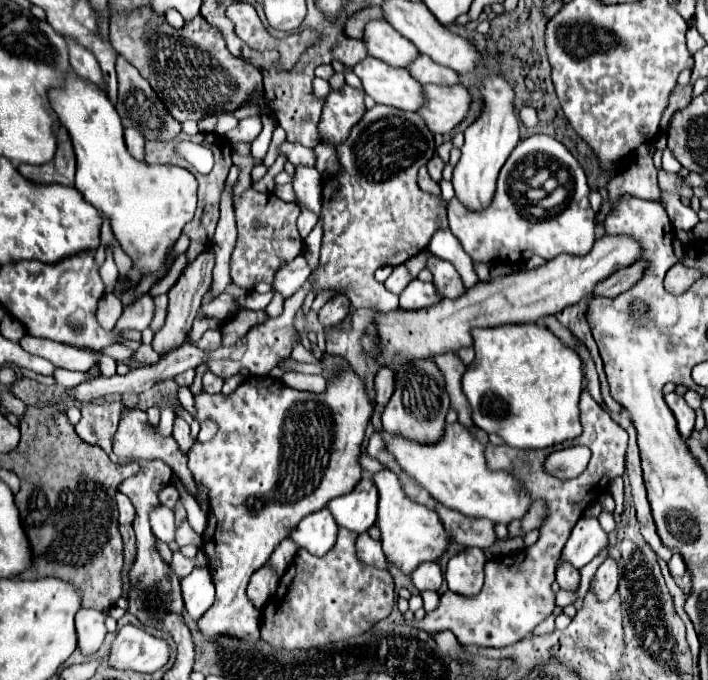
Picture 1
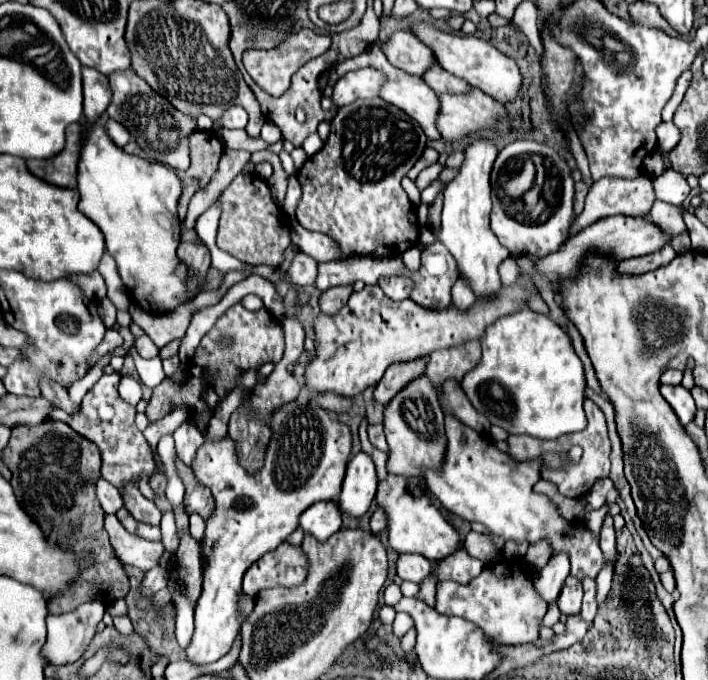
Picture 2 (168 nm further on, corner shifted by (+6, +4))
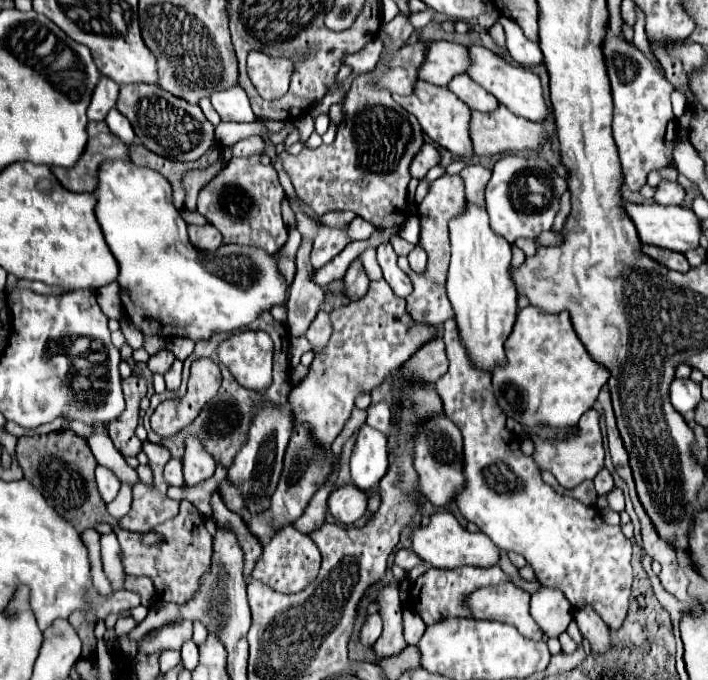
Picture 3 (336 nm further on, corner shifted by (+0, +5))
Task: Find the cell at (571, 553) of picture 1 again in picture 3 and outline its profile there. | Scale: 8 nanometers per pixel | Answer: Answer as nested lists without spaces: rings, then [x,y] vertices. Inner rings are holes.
[[[540,587],[532,595],[530,613],[546,637],[560,637],[572,621],[572,607],[558,589]]]

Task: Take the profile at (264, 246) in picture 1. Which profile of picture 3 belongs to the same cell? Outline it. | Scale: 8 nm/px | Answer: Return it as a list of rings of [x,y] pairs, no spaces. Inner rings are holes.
[[[260,155],[232,157],[224,169],[200,189],[198,213],[208,219],[224,237],[224,243],[240,243],[262,247],[268,253],[278,253],[288,239],[280,205],[286,193],[272,165],[262,165]]]

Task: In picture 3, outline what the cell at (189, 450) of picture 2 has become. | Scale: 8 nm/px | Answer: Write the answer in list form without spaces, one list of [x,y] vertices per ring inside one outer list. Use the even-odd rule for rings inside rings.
[[[196,437],[186,439],[186,453],[184,453],[184,481],[186,485],[198,485],[210,479],[216,471],[214,459],[202,449]]]

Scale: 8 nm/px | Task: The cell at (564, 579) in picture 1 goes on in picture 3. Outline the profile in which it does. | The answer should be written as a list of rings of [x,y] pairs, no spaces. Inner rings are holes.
[[[580,609],[574,613],[574,621],[578,623],[578,629],[582,633],[582,637],[586,641],[590,641],[590,649],[592,653],[596,655],[602,655],[602,653],[608,653],[610,647],[612,647],[612,641],[610,641],[610,629],[606,627],[606,623],[594,613],[594,609]]]

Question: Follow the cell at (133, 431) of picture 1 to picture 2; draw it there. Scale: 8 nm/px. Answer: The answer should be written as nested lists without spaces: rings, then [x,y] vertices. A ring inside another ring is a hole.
[[[176,458],[176,472],[182,478],[184,486],[186,486],[186,496],[184,496],[184,504],[186,504],[186,512],[192,514],[200,514],[202,518],[208,518],[214,510],[214,498],[210,494],[208,488],[200,486],[198,480],[192,474],[190,466],[184,466],[184,462],[178,462]]]

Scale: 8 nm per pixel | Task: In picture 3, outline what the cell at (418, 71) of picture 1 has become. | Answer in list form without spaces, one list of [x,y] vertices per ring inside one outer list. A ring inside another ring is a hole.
[[[458,75],[450,81],[450,91],[456,93],[470,109],[478,109],[482,113],[490,113],[498,109],[498,99],[494,99],[486,89],[482,89],[476,81],[472,81],[468,75]]]

